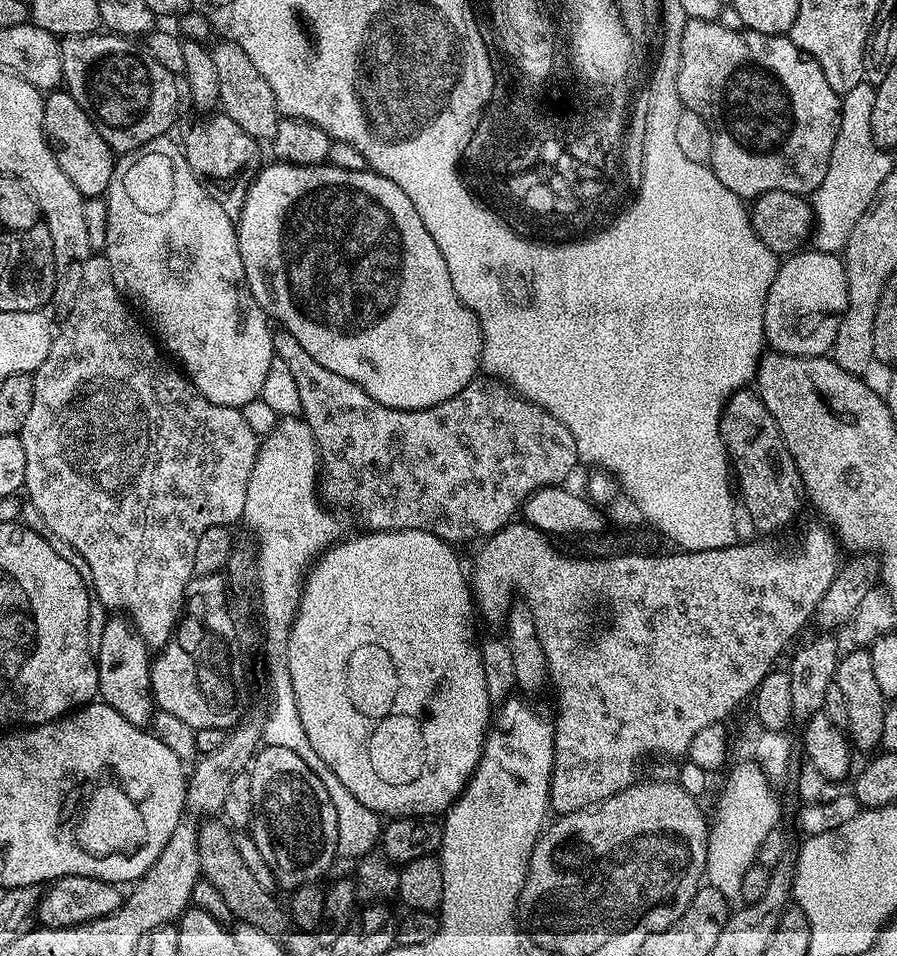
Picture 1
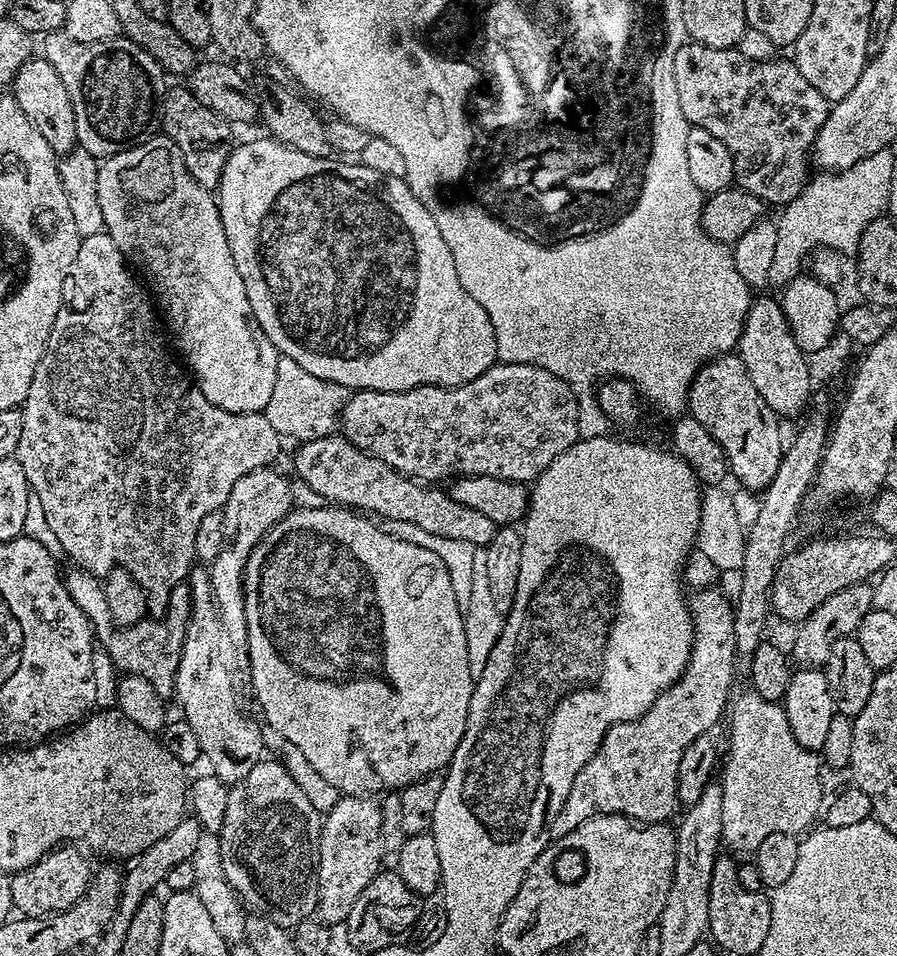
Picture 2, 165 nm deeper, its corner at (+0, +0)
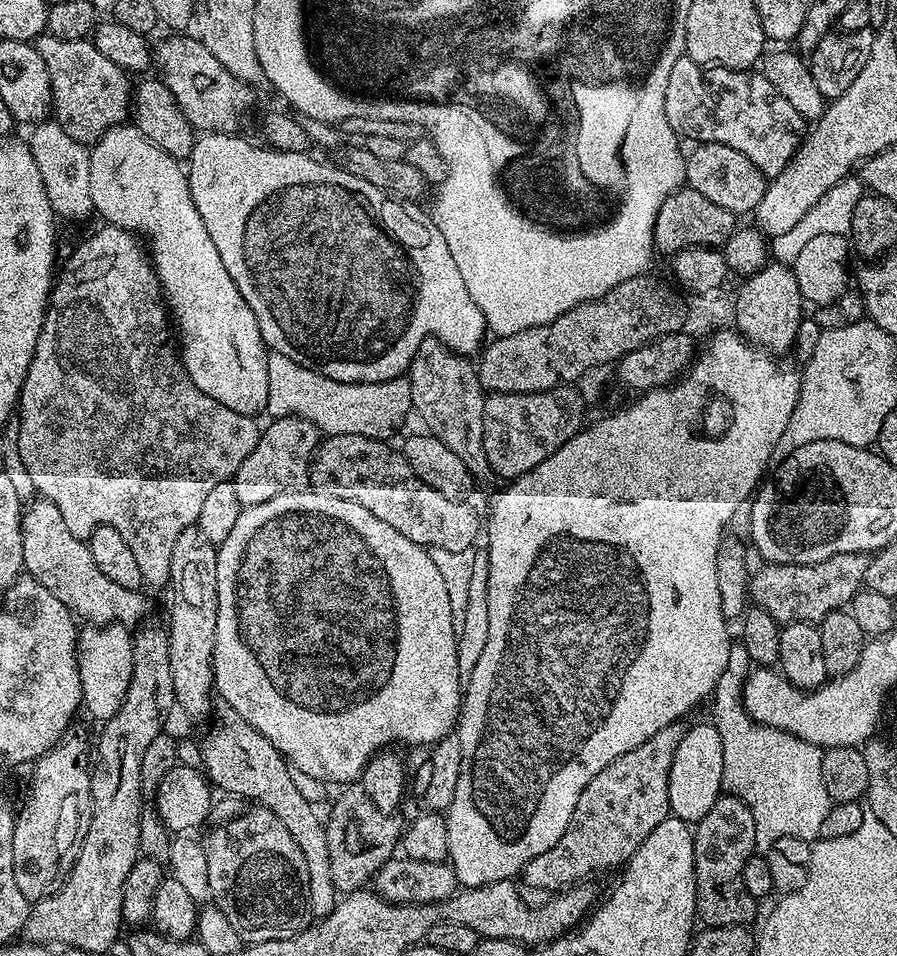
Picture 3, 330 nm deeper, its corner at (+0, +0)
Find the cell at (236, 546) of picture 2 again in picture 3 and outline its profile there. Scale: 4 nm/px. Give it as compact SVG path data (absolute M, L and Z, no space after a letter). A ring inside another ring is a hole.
M298 416L278 417L270 424L269 428L261 431L254 450L246 454L246 462L238 466L231 479L238 493L238 502L244 508L270 502L270 498L278 498L278 494L307 489L310 484L308 475L312 469L312 458L320 447L321 430L314 422Z

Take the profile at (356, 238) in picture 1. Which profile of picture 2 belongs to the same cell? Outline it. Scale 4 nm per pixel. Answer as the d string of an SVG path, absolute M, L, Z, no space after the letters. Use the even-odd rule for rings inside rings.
M263 139L252 140L249 144L237 143L233 147L222 170L218 203L222 226L226 230L226 242L230 246L230 254L234 254L234 266L238 266L242 286L246 286L246 298L250 298L258 326L262 326L266 338L270 338L277 352L281 356L289 356L298 362L298 366L326 383L366 392L405 392L427 384L457 388L459 384L478 378L478 374L486 374L486 370L497 363L494 326L486 310L482 310L482 306L478 306L478 302L466 294L462 282L458 282L454 254L450 254L450 246L446 246L446 238L442 238L442 230L438 230L434 214L430 214L430 210L426 210L422 201L413 194L407 179L388 177L368 169L361 162L302 154L277 140Z

